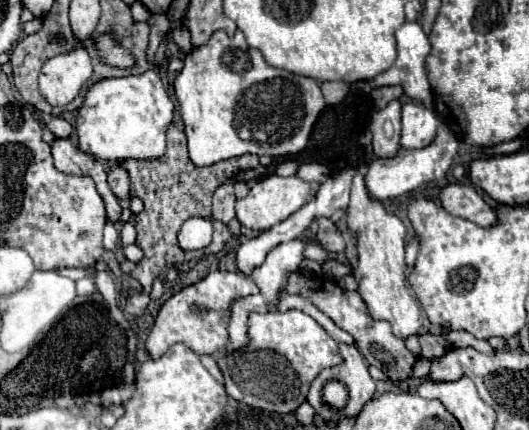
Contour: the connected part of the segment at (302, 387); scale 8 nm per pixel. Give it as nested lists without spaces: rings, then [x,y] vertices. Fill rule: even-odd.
[[[302,311],[252,313],[248,319],[248,333],[250,345],[232,355],[218,355],[218,365],[224,373],[228,395],[256,409],[274,413],[296,411],[306,401],[310,383],[318,373],[342,363],[338,343],[320,323]]]

